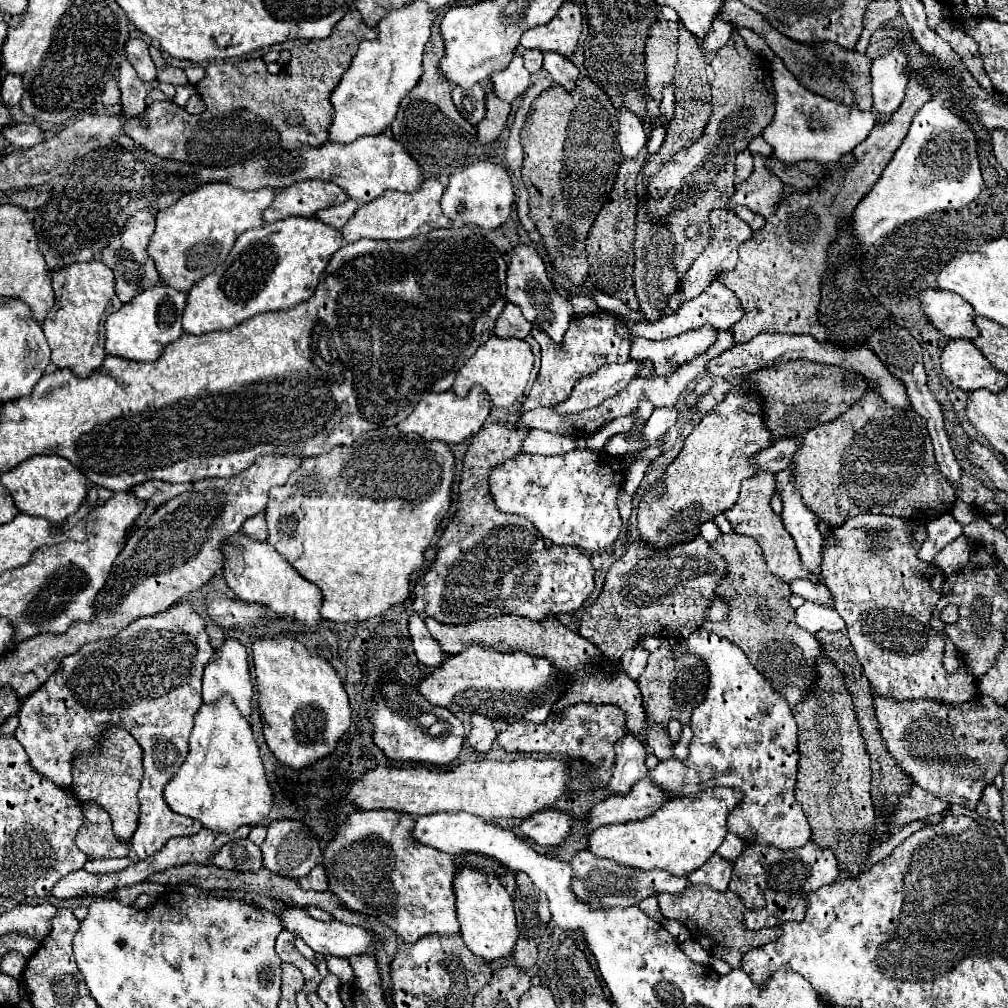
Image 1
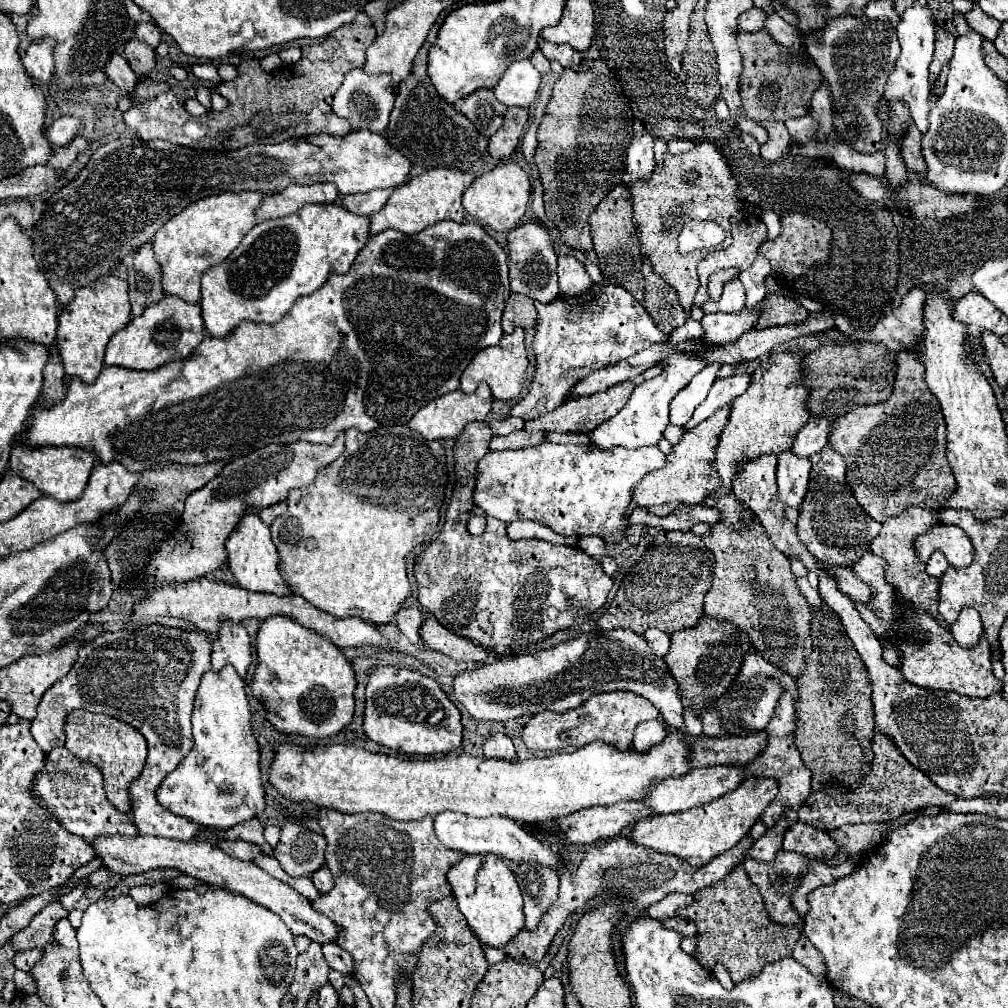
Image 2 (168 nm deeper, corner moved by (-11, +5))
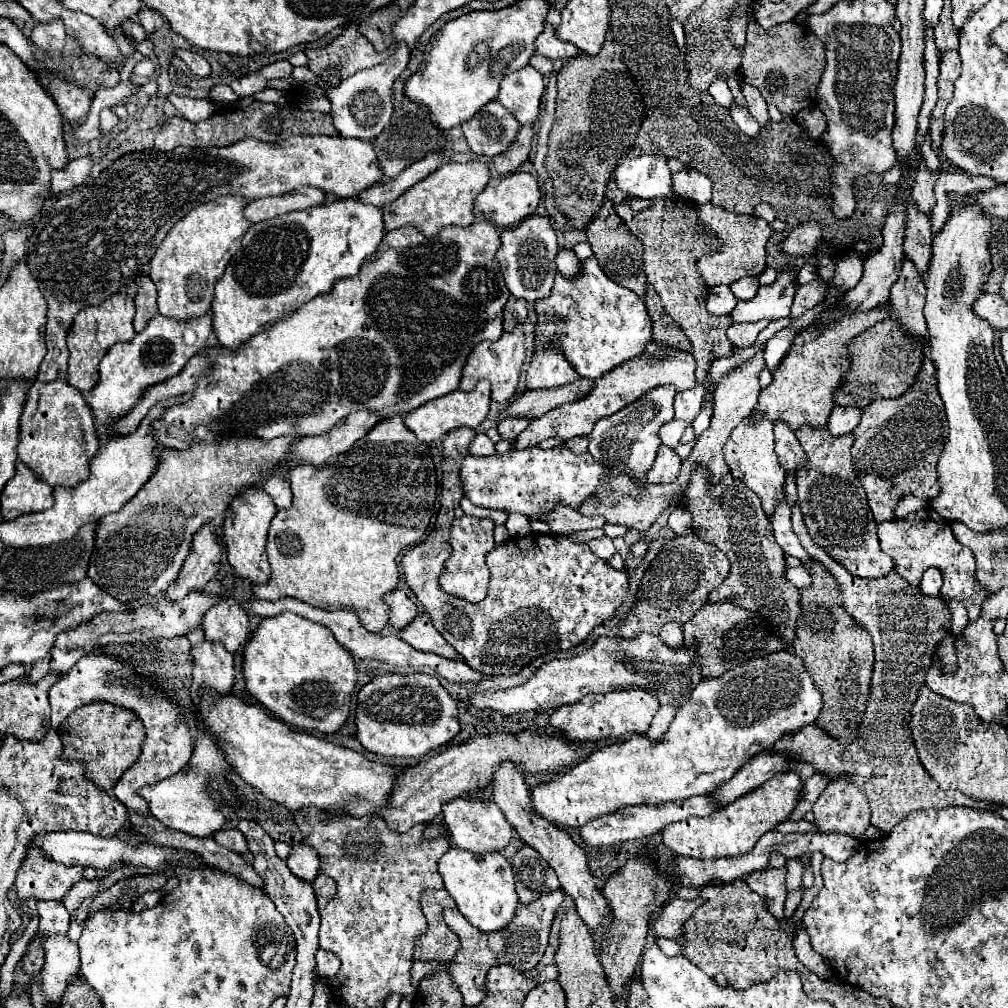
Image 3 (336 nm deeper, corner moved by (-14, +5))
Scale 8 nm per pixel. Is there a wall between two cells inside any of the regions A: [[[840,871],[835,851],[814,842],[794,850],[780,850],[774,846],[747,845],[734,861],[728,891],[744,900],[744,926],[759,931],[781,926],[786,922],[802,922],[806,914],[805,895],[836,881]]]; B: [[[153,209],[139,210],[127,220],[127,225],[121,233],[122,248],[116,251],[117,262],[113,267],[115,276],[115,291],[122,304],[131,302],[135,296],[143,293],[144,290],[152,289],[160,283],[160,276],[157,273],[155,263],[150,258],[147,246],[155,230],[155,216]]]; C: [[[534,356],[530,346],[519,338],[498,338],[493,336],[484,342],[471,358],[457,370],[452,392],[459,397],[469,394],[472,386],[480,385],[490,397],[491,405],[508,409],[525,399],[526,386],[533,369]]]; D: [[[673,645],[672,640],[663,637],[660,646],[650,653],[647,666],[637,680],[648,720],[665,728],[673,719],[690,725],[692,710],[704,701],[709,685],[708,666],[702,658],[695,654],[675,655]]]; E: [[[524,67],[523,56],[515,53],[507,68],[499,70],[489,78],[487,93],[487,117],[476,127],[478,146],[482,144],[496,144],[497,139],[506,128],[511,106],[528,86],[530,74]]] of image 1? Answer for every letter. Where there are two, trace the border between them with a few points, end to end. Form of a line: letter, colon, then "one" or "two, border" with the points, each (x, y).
A: one
B: one
C: one
D: one
E: two, border (488, 86), (498, 97), (507, 102)

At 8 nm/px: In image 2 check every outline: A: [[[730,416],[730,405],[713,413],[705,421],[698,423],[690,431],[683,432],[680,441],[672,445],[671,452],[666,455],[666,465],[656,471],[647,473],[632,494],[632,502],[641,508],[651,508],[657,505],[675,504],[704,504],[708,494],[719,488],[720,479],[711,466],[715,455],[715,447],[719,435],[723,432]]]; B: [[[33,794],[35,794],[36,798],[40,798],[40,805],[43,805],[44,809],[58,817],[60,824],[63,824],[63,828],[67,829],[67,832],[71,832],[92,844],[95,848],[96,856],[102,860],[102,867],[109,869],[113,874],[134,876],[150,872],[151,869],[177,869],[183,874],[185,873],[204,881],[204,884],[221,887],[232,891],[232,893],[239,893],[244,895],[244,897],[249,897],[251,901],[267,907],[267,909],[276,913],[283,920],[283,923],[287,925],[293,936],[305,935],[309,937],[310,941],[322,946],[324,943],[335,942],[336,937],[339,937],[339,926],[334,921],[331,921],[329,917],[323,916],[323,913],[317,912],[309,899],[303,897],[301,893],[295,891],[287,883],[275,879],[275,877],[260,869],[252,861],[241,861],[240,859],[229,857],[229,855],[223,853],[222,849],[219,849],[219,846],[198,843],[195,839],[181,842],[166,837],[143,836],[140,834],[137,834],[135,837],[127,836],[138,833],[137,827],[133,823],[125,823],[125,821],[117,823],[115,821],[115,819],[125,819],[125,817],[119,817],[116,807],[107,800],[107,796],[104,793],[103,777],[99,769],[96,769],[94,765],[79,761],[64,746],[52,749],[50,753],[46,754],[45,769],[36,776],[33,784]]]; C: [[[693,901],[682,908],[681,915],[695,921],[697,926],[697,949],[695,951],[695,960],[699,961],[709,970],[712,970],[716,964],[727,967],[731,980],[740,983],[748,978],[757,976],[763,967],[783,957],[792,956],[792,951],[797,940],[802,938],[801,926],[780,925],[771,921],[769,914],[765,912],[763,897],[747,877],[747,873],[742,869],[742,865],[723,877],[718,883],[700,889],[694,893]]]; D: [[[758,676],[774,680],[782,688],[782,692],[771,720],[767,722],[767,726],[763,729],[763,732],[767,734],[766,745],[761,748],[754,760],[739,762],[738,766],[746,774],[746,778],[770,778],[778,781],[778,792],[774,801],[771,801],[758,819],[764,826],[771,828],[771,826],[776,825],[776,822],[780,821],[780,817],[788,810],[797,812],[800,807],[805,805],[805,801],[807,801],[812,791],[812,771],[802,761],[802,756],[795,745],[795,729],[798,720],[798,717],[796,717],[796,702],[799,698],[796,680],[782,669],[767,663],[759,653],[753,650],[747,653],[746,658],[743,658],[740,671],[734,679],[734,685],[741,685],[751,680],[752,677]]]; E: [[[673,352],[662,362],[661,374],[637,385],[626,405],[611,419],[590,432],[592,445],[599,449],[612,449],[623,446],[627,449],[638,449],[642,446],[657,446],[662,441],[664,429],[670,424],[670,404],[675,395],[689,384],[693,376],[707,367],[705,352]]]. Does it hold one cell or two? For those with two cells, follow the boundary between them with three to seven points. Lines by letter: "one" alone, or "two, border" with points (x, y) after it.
A: one
B: two, border (126, 836), (122, 834), (104, 835), (97, 837), (91, 843)
C: one
D: one
E: one

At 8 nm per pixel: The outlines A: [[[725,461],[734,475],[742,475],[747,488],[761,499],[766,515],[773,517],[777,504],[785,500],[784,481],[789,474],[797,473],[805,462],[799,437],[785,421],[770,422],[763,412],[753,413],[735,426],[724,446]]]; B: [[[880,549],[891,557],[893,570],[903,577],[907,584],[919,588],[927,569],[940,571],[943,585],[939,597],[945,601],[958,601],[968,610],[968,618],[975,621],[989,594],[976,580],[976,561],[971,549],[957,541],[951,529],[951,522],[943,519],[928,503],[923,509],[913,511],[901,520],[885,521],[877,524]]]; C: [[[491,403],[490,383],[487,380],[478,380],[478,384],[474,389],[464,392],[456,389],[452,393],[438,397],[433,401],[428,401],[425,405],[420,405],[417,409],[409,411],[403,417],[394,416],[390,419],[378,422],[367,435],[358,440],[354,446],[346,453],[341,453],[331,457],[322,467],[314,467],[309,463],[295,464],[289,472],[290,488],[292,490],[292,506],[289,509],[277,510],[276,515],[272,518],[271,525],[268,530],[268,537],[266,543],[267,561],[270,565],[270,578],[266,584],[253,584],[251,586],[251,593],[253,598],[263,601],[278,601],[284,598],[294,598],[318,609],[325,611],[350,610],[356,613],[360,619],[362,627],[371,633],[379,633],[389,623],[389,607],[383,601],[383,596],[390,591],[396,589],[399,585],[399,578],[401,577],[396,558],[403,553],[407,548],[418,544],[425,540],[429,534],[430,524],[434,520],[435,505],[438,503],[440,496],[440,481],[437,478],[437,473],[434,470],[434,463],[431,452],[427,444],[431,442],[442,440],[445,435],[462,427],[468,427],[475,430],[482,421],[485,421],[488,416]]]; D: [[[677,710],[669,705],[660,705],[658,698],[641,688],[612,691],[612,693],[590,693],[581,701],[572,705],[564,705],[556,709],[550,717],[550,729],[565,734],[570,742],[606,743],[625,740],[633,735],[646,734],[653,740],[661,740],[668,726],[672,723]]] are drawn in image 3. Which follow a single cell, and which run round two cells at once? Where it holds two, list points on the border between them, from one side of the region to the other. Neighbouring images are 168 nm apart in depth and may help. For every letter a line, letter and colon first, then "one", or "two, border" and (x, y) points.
A: two, border (773, 422), (774, 451), (782, 469), (787, 475)
B: one
C: two, border (402, 417), (403, 424), (421, 442), (426, 444)
D: two, border (661, 705), (653, 714), (645, 733)

